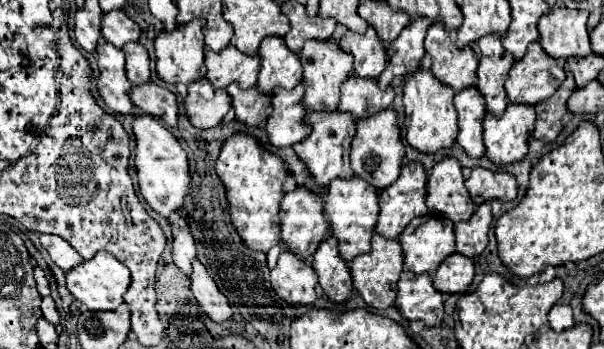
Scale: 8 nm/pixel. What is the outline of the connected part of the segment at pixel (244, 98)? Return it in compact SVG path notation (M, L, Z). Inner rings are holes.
M232 83L232 87L228 87L226 91L232 97L238 121L244 121L248 125L260 125L272 113L272 95L264 95L262 91L258 91L256 85L244 91L236 87L236 83Z

